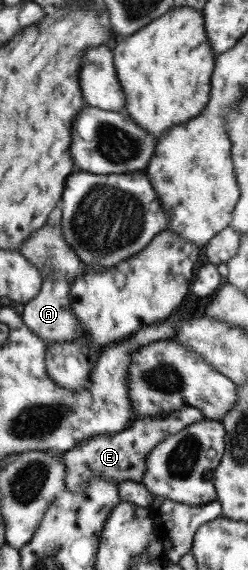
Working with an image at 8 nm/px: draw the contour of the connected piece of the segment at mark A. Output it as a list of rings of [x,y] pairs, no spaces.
[[[42,278],[40,290],[30,299],[21,311],[21,319],[25,327],[40,337],[41,340],[51,343],[71,342],[83,333],[83,328],[71,313],[70,299],[68,298],[69,284],[63,278]]]

